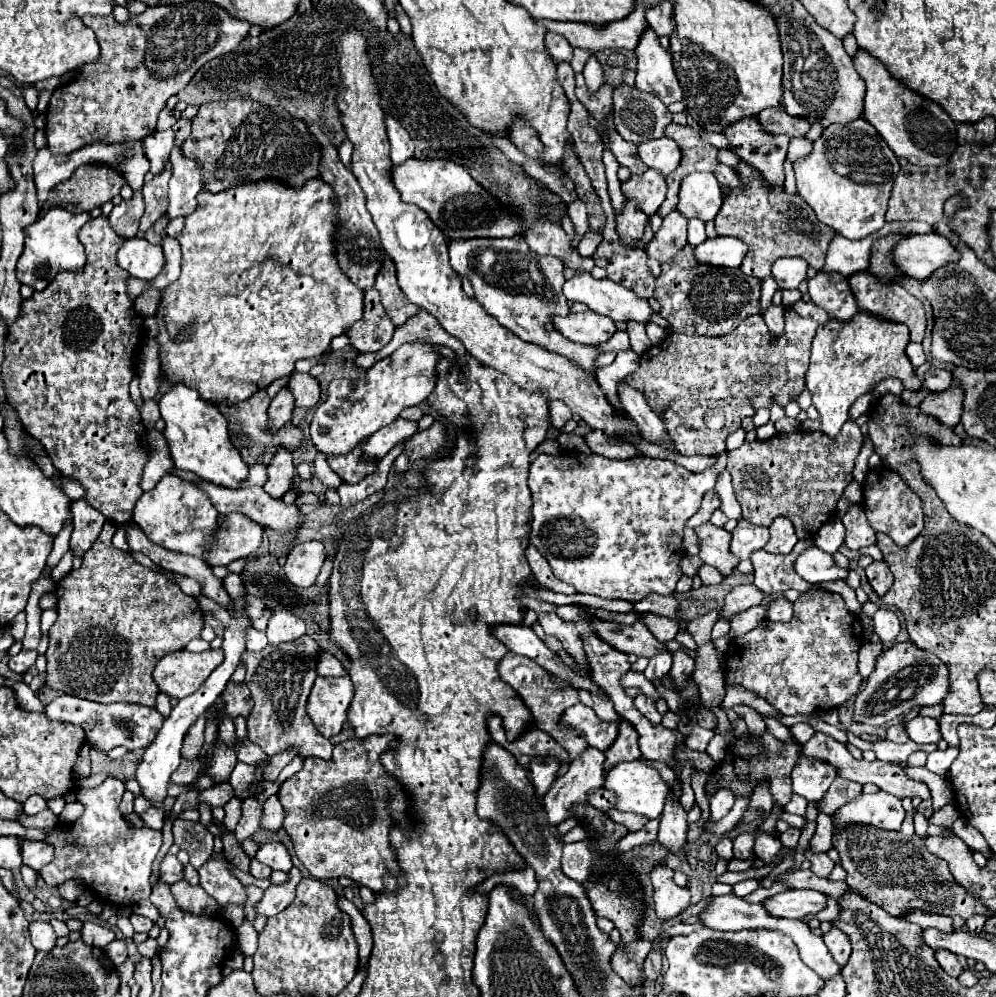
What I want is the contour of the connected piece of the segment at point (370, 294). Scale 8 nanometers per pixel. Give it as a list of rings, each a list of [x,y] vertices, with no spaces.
[[[373,287],[363,289],[363,317],[357,323],[353,323],[349,331],[345,329],[345,335],[349,337],[351,345],[359,353],[379,351],[391,341],[393,331],[395,325],[383,311],[379,293]]]

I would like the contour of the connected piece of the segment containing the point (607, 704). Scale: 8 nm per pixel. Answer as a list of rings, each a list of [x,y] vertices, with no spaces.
[[[593,697],[593,711],[603,719],[603,721],[617,721],[619,715],[613,709],[611,701],[605,701],[603,697]]]

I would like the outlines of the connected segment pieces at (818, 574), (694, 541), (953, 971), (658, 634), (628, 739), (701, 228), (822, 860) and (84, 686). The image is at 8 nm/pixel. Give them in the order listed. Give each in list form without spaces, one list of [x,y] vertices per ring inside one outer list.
[[[819,547],[805,549],[795,563],[797,575],[801,575],[809,583],[823,583],[823,581],[839,581],[847,579],[849,571],[835,565],[833,557]]]
[[[685,529],[685,537],[683,537],[683,549],[689,555],[697,555],[699,553],[699,537],[695,533],[695,529]]]
[[[941,949],[941,953],[935,953],[935,957],[937,957],[939,965],[945,969],[945,973],[949,973],[951,977],[959,977],[961,975],[963,967],[961,967],[959,959],[953,957],[953,953],[945,953],[945,949]]]
[[[639,613],[640,622],[644,623],[653,635],[662,643],[674,640],[679,630],[679,622],[653,613]]]
[[[621,721],[619,723],[619,737],[617,741],[611,745],[611,749],[605,751],[605,769],[609,771],[611,767],[615,767],[617,763],[623,761],[635,761],[641,757],[639,749],[637,749],[637,731],[627,723]]]
[[[689,219],[689,243],[695,247],[695,245],[701,245],[701,241],[705,239],[707,239],[705,223],[701,219]]]
[[[805,845],[805,859],[811,861],[811,871],[817,877],[827,877],[831,873],[831,869],[835,867],[835,863],[825,855],[825,853],[811,853],[811,847]]]
[[[105,521],[101,535],[83,555],[77,571],[67,573],[57,583],[57,621],[49,629],[47,657],[47,687],[81,697],[95,703],[137,703],[155,707],[157,685],[153,685],[153,665],[167,655],[185,649],[191,639],[197,639],[203,629],[203,611],[195,597],[189,597],[181,587],[137,563],[129,553],[115,549],[111,543],[117,525]]]

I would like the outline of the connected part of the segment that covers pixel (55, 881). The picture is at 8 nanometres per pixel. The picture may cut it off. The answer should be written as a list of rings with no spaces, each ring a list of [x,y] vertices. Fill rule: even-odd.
[[[107,777],[93,789],[79,789],[77,801],[85,807],[83,815],[65,827],[47,829],[45,843],[55,849],[55,857],[41,869],[47,887],[59,887],[67,879],[81,881],[97,899],[113,907],[131,907],[151,893],[151,865],[161,849],[161,831],[131,827],[119,811],[125,787],[119,779]]]

